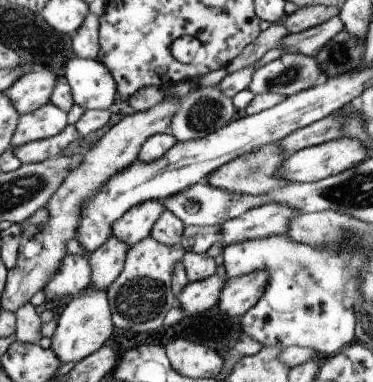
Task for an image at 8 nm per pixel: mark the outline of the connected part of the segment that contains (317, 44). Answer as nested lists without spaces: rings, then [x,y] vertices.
[[[335,16],[302,32],[285,34],[277,42],[276,47],[281,47],[284,52],[290,54],[300,53],[314,57],[326,41],[343,29],[342,21]]]

